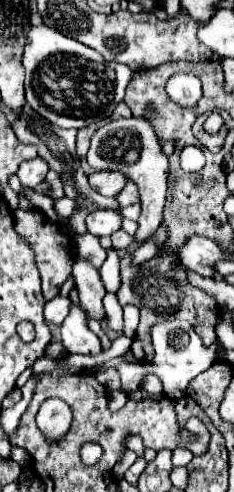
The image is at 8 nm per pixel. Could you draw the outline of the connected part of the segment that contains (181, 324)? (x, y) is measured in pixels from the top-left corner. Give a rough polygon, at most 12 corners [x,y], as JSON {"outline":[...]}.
{"outline":[[163,320],[149,330],[155,374],[171,400],[189,380],[211,368],[217,344],[203,346],[185,320]]}

